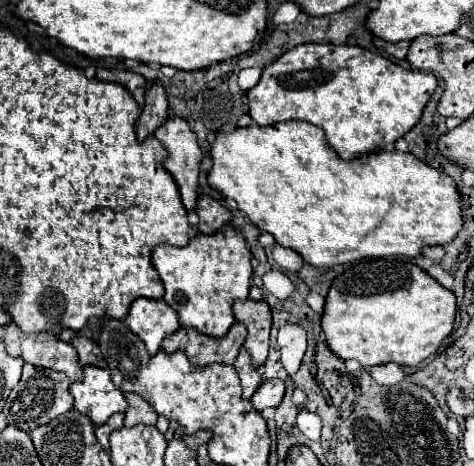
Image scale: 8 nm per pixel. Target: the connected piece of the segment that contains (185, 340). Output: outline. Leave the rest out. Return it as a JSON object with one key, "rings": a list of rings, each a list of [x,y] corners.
{"rings":[[[236,322],[228,330],[228,334],[220,340],[214,340],[210,336],[198,334],[194,328],[180,328],[172,336],[168,336],[162,344],[162,350],[166,354],[174,354],[182,350],[190,364],[194,368],[208,366],[208,364],[232,364],[246,340],[246,326]]]}

